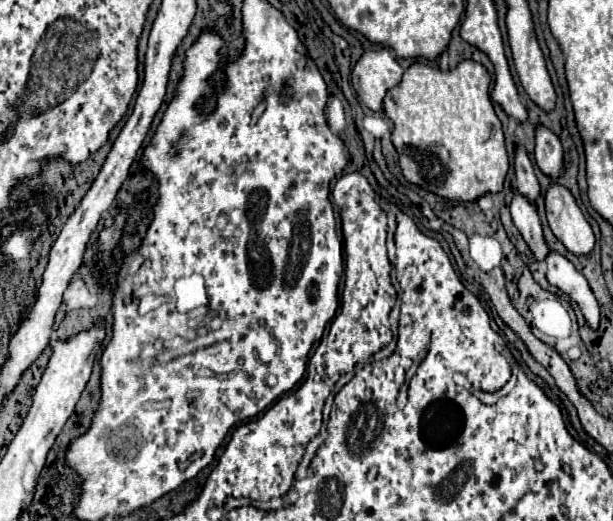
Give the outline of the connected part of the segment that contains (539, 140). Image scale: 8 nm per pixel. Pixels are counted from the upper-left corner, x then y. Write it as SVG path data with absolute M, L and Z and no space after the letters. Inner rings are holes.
M535 126L535 160L541 172L557 178L563 172L563 148L559 138L545 126Z

